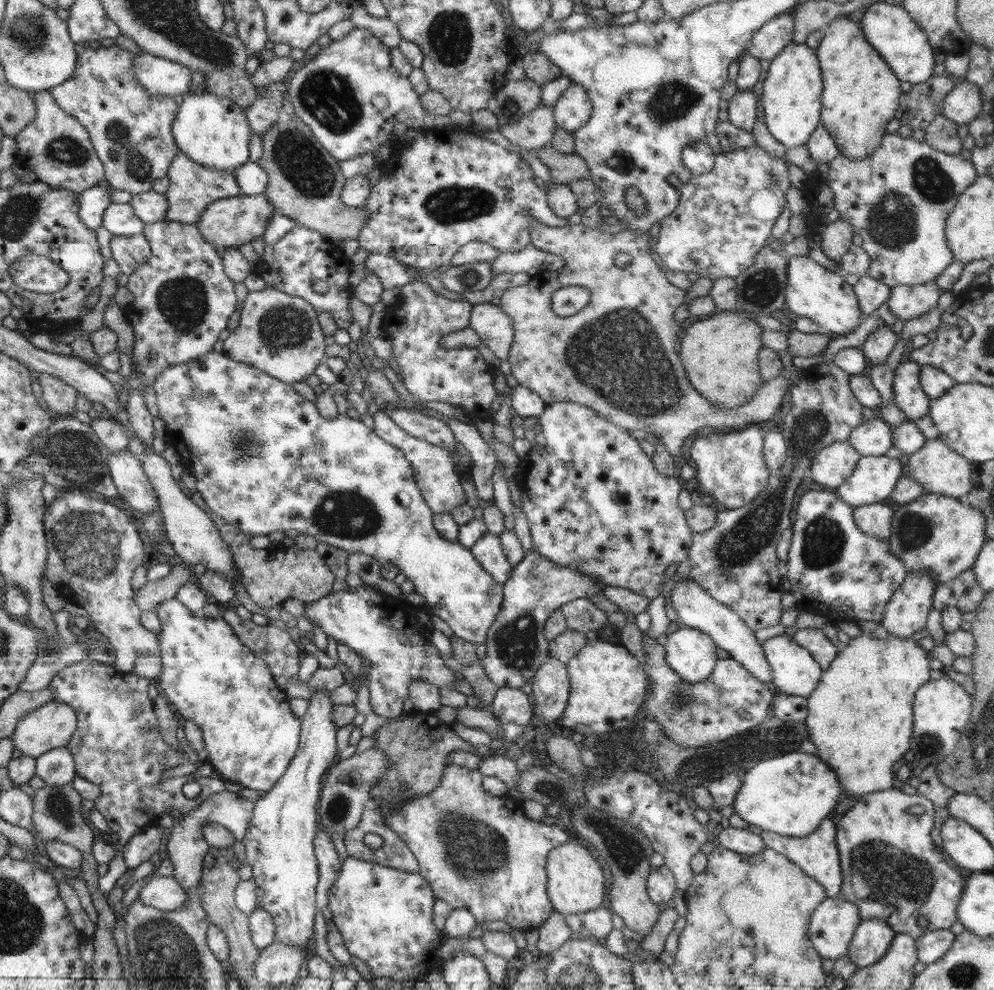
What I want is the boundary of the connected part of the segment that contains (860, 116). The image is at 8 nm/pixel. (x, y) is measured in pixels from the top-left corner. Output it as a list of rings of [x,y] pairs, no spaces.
[[[850,14],[838,15],[824,31],[815,51],[822,71],[821,123],[834,138],[840,154],[862,159],[880,146],[888,122],[896,118],[901,80],[864,38],[862,23]]]

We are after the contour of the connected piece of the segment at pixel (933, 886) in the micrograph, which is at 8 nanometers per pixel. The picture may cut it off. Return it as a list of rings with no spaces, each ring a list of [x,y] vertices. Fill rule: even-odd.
[[[892,787],[858,797],[854,806],[835,825],[836,846],[842,868],[840,895],[856,903],[862,921],[884,919],[897,933],[908,934],[917,939],[926,932],[949,929],[958,920],[956,908],[960,904],[967,877],[960,874],[930,836],[934,826],[934,810],[934,803],[928,797],[918,792],[914,795],[906,794],[903,789]],[[916,804],[925,808],[922,815],[906,811]]]

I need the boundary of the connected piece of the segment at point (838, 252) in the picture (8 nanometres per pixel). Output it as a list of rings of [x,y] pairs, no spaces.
[[[840,218],[830,221],[821,233],[822,252],[831,260],[839,260],[853,248],[855,233],[850,221]]]

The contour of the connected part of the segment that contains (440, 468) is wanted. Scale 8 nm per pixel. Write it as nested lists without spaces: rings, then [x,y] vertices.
[[[382,408],[378,409],[372,417],[374,433],[384,439],[384,441],[398,447],[404,453],[404,457],[410,461],[410,465],[414,469],[414,475],[416,475],[418,489],[420,489],[422,497],[426,499],[426,503],[428,503],[433,513],[449,513],[450,510],[467,502],[458,477],[458,470],[455,468],[454,460],[452,460],[452,456],[450,456],[450,452],[446,448],[409,435],[396,422],[392,421],[388,415],[384,414]]]

